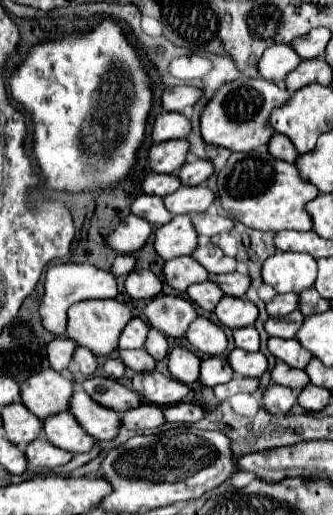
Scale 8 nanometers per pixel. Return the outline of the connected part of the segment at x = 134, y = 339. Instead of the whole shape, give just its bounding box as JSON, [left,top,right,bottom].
[119,318,149,350]

